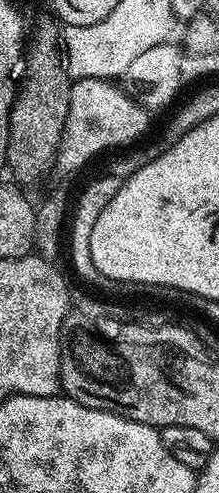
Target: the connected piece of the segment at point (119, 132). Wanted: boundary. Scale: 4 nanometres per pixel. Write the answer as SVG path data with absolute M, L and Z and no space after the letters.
M79 77L73 81L71 111L61 140L60 168L81 169L96 153L113 149L116 145L132 146L136 137L148 131L150 114L145 106L136 96L128 97L117 85L120 84L104 77Z

